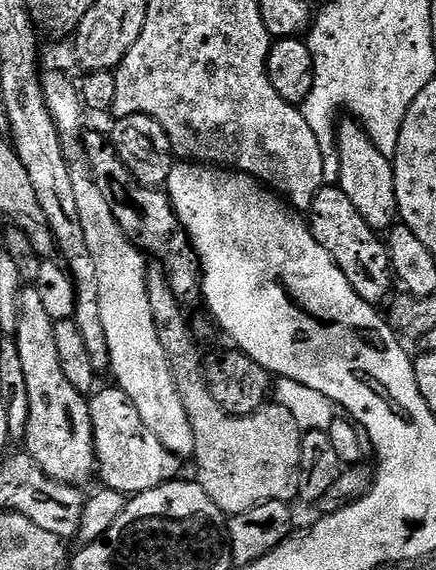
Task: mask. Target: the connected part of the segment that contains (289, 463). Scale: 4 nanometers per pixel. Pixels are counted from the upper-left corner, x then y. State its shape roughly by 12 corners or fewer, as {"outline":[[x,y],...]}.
{"outline":[[156,263],[147,300],[222,515],[296,502],[302,429],[266,403],[232,417]]}

